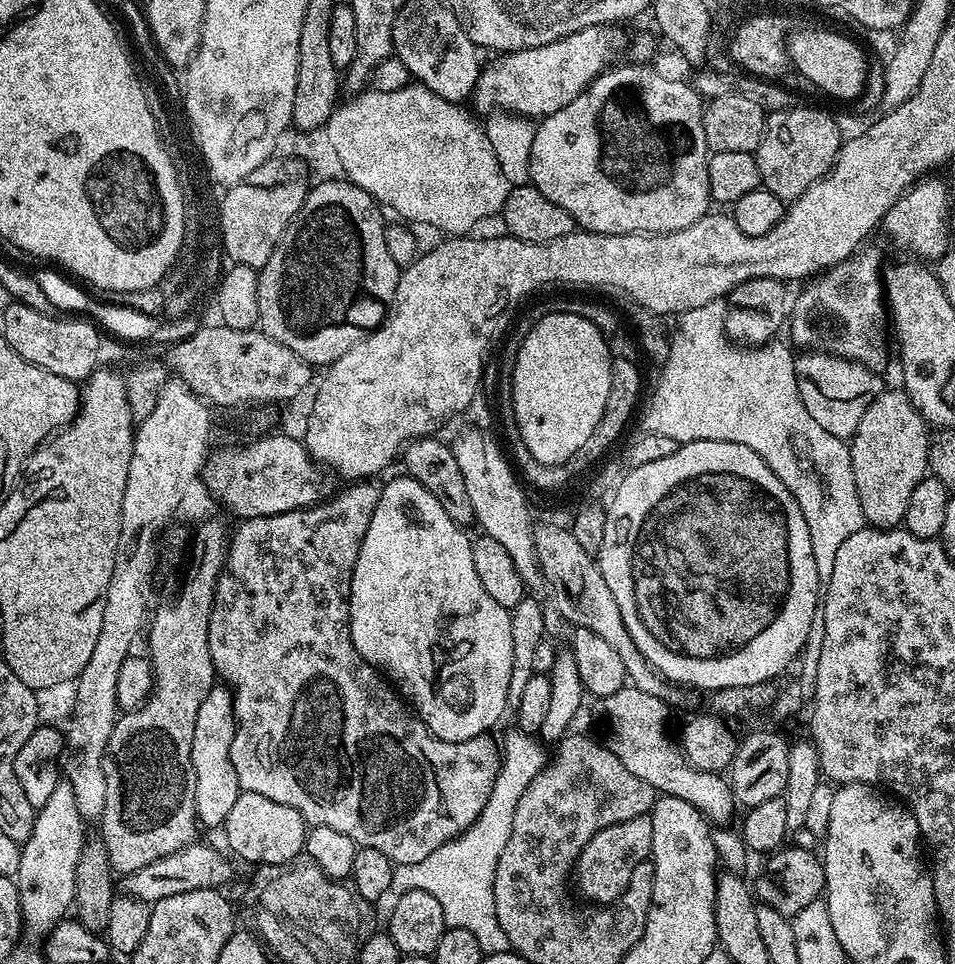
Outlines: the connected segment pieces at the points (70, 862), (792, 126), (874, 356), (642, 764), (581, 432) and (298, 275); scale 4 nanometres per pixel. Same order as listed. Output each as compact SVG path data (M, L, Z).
M61 782L50 794L46 806L39 808L32 837L20 849L20 861L14 877L20 899L20 919L25 937L41 941L57 923L69 915L76 899L78 858L86 839L86 821L78 814L74 790Z
M797 106L767 113L762 142L754 153L762 187L770 190L770 194L779 200L797 200L830 171L840 152L841 143L842 135L835 118L820 108Z
M867 248L819 273L801 287L805 288L797 294L793 304L791 301L786 332L792 335L791 343L797 349L829 352L832 356L858 362L871 372L883 373L888 348L884 345L886 295L882 263L879 250Z
M626 686L622 690L618 690L618 694L603 697L599 704L600 724L604 727L602 743L605 748L610 750L610 754L614 754L615 758L618 758L618 761L622 762L627 770L630 770L630 774L642 778L642 782L648 782L657 794L682 798L686 802L690 802L690 806L697 808L705 816L705 819L713 825L724 826L729 823L727 820L738 811L736 798L732 794L731 783L719 772L707 772L695 768L685 758L679 743L673 737L672 740L668 737L670 706L665 700L654 698L654 694L642 694L642 690Z
M554 310L550 314L546 314L540 322L538 322L530 334L525 337L520 349L518 350L516 361L514 362L512 372L512 415L516 417L516 425L520 431L522 442L526 442L526 450L530 450L530 454L534 454L534 458L539 464L565 464L566 461L573 459L578 454L578 450L582 446L586 446L586 438L590 438L590 434L594 434L594 426L598 424L598 418L602 418L602 410L606 410L606 398L610 398L612 393L612 365L614 363L614 354L608 348L608 337L600 331L598 326L594 326L594 322L590 322L585 316L581 316L579 311L560 312Z
M339 179L328 180L317 188L315 185L309 191L292 225L276 244L274 254L258 272L259 327L313 366L327 366L342 358L350 346L384 323L402 271L390 258L390 250L386 250L386 220L380 217L381 205L351 180Z

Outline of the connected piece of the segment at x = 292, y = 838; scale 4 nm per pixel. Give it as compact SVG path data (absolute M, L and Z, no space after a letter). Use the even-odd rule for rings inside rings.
M241 791L238 802L234 802L230 814L226 814L223 832L229 850L249 860L252 866L288 866L304 852L306 825L302 814L298 814L294 806L282 806L282 802L274 802L274 798L262 798L262 794Z

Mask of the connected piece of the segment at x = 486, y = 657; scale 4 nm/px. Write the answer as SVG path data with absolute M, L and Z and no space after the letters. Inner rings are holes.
M401 474L381 487L378 506L374 506L374 514L370 514L370 526L366 526L366 534L362 538L362 546L358 550L358 558L354 562L354 574L348 599L348 617L350 618L350 638L354 642L354 650L362 654L367 664L383 674L398 689L399 695L414 709L420 721L427 726L439 740L446 742L466 742L475 736L491 733L492 727L500 720L500 715L508 708L508 691L510 690L510 666L514 662L514 645L510 639L509 609L498 606L490 594L486 594L478 573L474 571L474 554L472 540L465 529L456 524L446 510L442 510L442 502L426 490L411 476Z

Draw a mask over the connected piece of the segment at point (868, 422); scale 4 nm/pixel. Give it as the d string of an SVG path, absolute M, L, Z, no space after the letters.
M899 387L891 388L880 392L878 398L870 402L870 410L862 414L858 430L850 437L854 486L858 490L858 502L862 502L865 521L874 528L895 528L903 525L906 506L910 506L910 494L914 494L914 486L918 486L918 482L922 482L922 478L929 475L929 425L924 423L922 414L914 406L914 402L910 402L905 392Z

